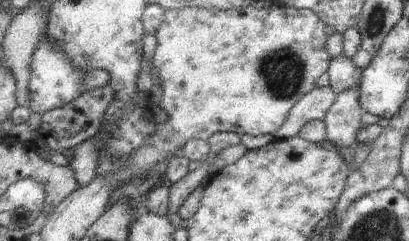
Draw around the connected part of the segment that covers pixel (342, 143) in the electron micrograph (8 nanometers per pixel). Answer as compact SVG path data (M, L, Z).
M347 89L347 91L343 91L338 95L337 101L323 118L327 126L329 141L333 144L333 147L341 151L345 147L349 149L349 147L356 144L357 133L364 124L362 120L364 115L365 111L360 104L360 89Z

